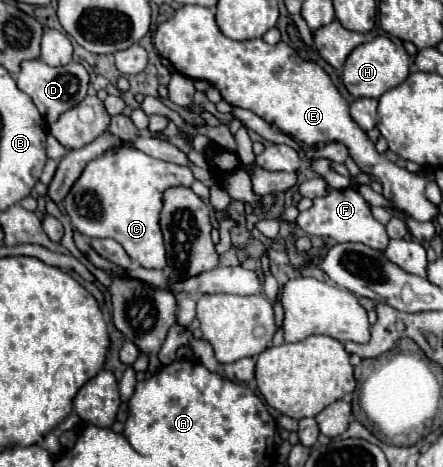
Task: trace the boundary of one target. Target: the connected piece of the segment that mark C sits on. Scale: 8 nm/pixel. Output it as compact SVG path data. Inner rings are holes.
M125 140L119 148L107 150L101 158L91 160L75 186L69 190L65 198L65 210L71 218L71 224L89 238L113 238L117 240L131 260L137 260L143 268L162 270L167 265L166 249L163 246L163 234L159 228L159 214L163 208L163 190L175 186L191 186L195 182L193 174L185 166L177 166L173 162L157 160L133 146L131 140Z

